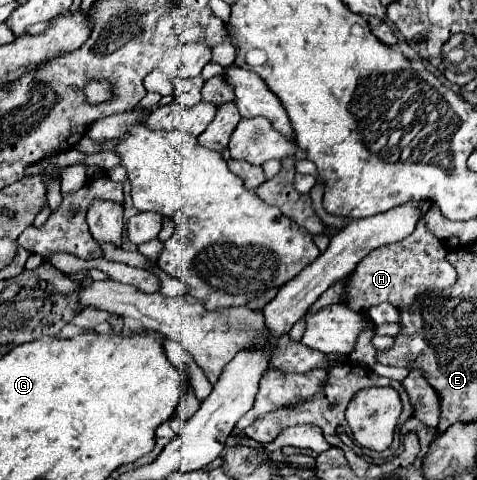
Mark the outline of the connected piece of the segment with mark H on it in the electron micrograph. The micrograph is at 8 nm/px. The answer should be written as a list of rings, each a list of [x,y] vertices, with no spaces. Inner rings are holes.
[[[421,217],[417,229],[401,243],[391,243],[369,253],[353,271],[347,283],[347,305],[357,313],[367,313],[371,305],[389,301],[395,307],[407,307],[425,289],[447,289],[455,283],[457,273],[445,259],[447,251],[439,239],[425,229],[425,217]]]

